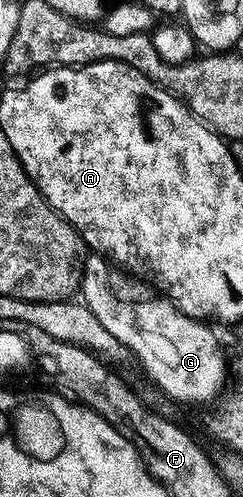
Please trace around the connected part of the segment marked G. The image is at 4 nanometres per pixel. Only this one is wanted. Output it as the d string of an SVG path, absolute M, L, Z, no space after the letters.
M86 254L80 298L99 324L126 347L133 359L135 357L141 362L142 369L153 378L154 385L163 394L170 395L170 400L178 399L181 403L209 403L221 390L224 392L225 355L213 336L214 328L200 319L187 317L164 297L141 299L138 303L117 299L105 276L109 267L111 263L106 256Z

